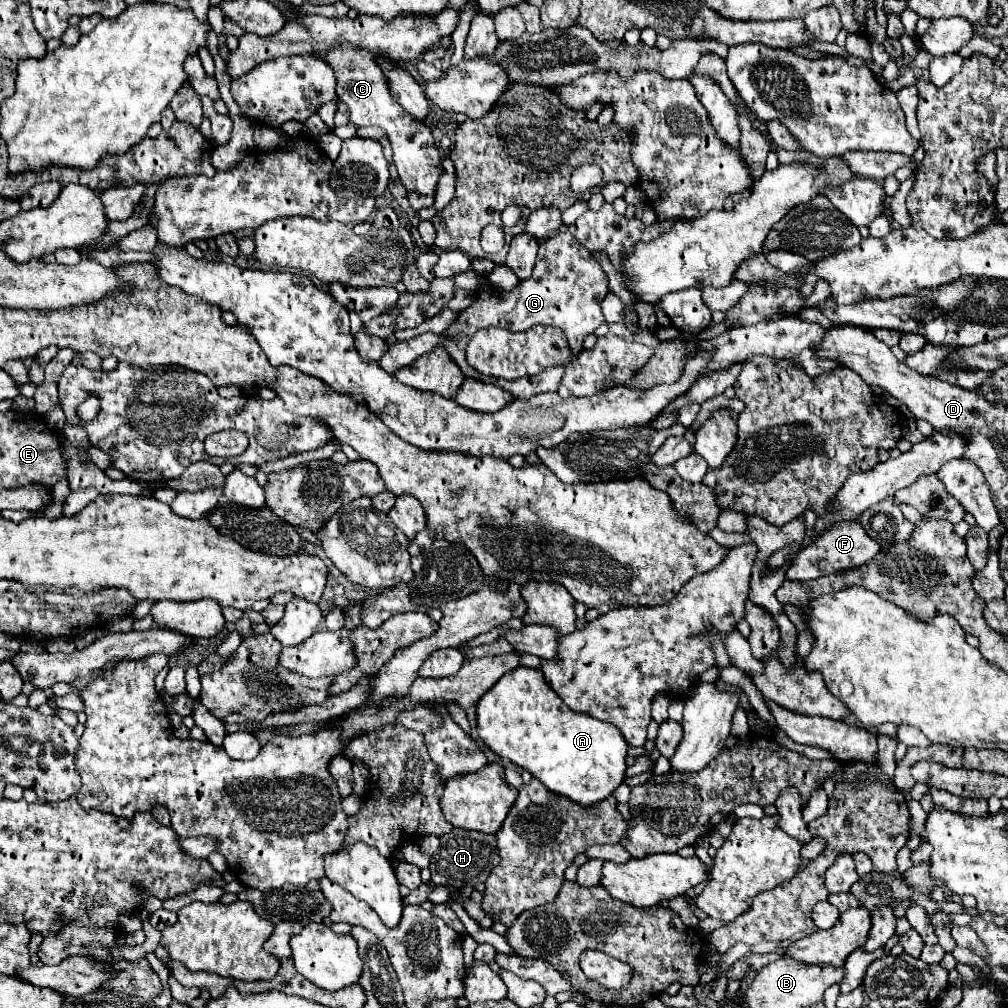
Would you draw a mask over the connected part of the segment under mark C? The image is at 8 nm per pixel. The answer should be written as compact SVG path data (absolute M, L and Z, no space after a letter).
M341 44L329 50L315 52L313 56L321 58L333 68L337 78L337 96L341 102L349 106L351 122L355 126L383 128L393 146L393 164L397 166L401 184L409 192L435 194L437 180L443 174L443 166L441 166L441 154L433 140L433 132L425 122L415 120L393 100L393 96L387 90L387 80L383 78L383 72L379 70L379 66L375 66L373 54L367 50L357 50L351 44Z

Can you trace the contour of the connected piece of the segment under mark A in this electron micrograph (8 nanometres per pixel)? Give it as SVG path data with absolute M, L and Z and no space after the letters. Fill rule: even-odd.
M519 666L507 672L499 682L487 690L477 702L477 734L479 738L499 756L511 760L513 764L529 770L537 780L541 780L551 792L563 794L581 806L591 806L607 798L625 778L625 756L627 742L619 734L617 726L599 722L597 718L573 712L563 704L563 700L545 682L543 672L535 668Z

